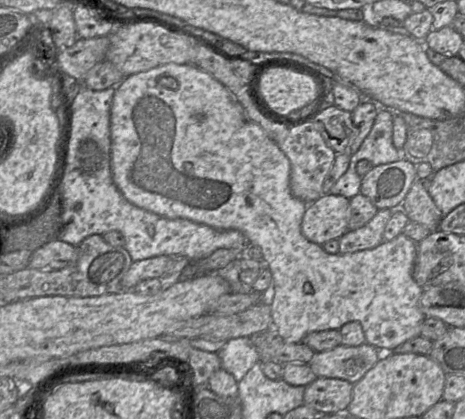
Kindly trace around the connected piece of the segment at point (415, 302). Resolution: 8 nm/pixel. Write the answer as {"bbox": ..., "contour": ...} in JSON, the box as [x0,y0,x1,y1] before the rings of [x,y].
{"bbox":[110,63,426,353],"contour":[[[169,63],[124,77],[111,102],[110,138],[113,180],[130,203],[168,219],[187,219],[217,230],[239,230],[246,236],[249,244],[260,248],[263,255],[263,265],[272,274],[272,288],[271,292],[268,293],[271,327],[286,343],[301,343],[312,332],[340,330],[348,323],[359,323],[364,332],[365,343],[374,346],[382,353],[392,351],[406,341],[420,336],[426,316],[420,308],[420,298],[424,289],[413,278],[417,244],[404,234],[400,234],[391,241],[382,242],[373,249],[347,254],[329,254],[323,250],[321,245],[308,241],[301,232],[301,223],[308,204],[295,198],[290,191],[289,159],[266,132],[245,115],[243,109],[233,100],[227,88],[209,73],[193,64]]]}

